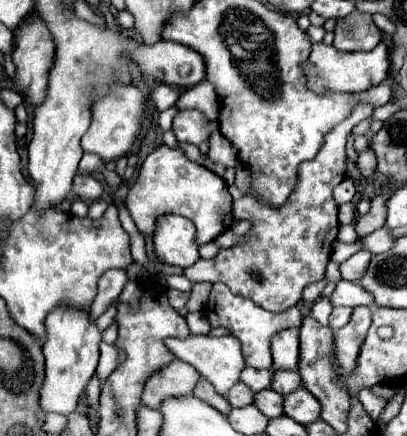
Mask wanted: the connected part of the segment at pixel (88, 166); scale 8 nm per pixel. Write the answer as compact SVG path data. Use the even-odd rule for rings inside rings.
M84 153L79 162L79 170L82 172L93 172L104 169L104 164L99 156L90 153Z

